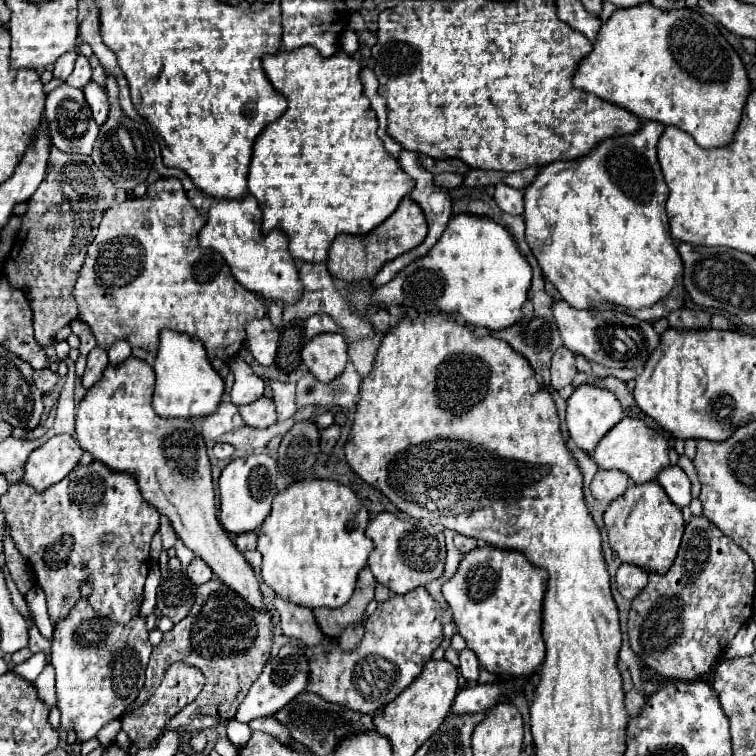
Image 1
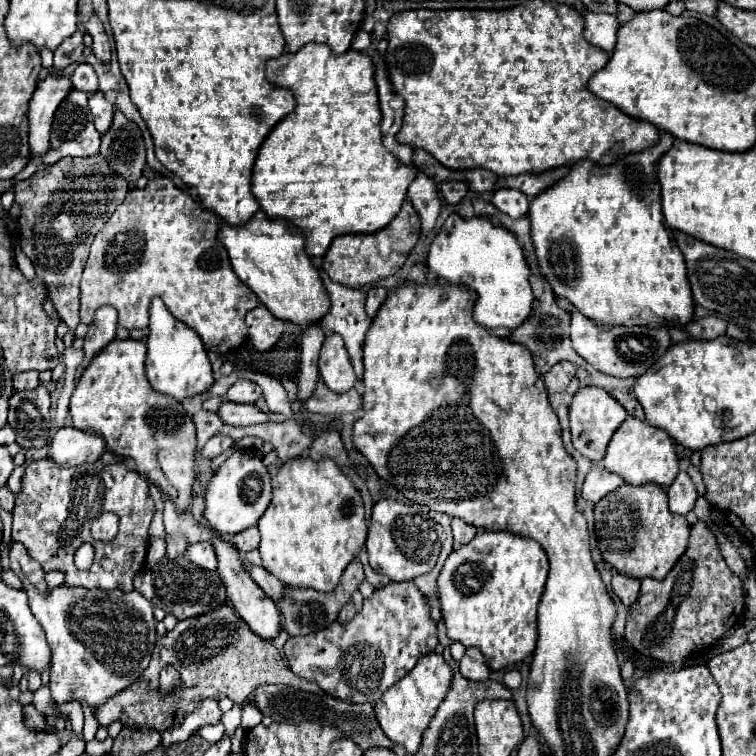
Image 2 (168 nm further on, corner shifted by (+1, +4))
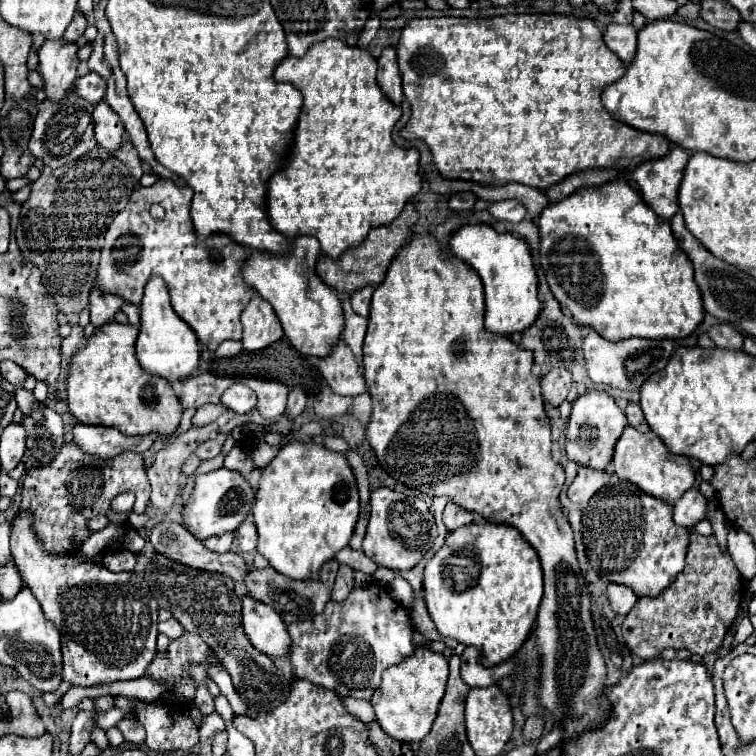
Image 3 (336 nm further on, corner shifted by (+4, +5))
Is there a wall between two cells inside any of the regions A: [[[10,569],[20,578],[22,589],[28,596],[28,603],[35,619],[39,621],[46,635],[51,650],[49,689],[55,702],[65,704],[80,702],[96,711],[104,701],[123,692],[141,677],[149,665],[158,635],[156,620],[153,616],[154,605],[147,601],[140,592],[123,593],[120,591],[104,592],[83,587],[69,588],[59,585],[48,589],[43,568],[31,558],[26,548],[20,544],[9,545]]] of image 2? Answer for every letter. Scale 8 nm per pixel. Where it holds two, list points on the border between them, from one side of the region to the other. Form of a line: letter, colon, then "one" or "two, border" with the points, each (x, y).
A: one

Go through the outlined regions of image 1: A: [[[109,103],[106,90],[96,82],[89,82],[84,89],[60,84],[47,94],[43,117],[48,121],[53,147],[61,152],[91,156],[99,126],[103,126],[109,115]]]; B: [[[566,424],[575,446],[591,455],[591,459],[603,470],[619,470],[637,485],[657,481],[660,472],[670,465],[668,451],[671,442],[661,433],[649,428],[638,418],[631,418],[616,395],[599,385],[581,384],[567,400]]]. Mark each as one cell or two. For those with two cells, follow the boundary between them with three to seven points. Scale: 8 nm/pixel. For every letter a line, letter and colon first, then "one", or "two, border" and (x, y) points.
A: two, border (83, 89), (83, 95), (91, 112), (92, 119), (98, 127)
B: two, border (628, 415), (624, 416), (602, 437), (591, 454)

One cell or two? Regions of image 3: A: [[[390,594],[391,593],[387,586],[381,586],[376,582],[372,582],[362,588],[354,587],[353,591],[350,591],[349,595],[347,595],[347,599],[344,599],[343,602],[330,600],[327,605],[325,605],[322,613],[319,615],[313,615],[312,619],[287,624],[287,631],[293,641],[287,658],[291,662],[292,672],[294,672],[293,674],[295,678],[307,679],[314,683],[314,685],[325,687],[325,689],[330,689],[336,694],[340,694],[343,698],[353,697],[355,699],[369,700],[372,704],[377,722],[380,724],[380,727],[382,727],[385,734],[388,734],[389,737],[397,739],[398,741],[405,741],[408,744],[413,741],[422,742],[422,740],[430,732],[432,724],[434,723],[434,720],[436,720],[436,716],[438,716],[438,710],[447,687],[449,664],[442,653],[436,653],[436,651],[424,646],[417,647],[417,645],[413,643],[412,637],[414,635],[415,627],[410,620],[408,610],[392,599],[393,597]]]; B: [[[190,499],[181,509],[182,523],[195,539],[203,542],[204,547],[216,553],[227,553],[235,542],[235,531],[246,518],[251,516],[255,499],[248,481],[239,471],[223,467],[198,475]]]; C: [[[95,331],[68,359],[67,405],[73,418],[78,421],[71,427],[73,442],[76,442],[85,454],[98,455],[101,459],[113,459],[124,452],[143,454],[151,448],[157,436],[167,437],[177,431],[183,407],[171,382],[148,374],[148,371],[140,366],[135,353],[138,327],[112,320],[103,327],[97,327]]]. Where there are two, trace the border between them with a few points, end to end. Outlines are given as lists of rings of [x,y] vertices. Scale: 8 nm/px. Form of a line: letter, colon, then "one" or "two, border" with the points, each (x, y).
A: two, border (416, 646), (410, 655), (400, 662), (388, 666), (382, 672), (380, 682), (370, 699)
B: two, border (234, 532), (224, 531), (202, 541)
C: two, border (78, 422), (115, 427), (128, 435), (148, 433), (155, 433), (157, 435)

